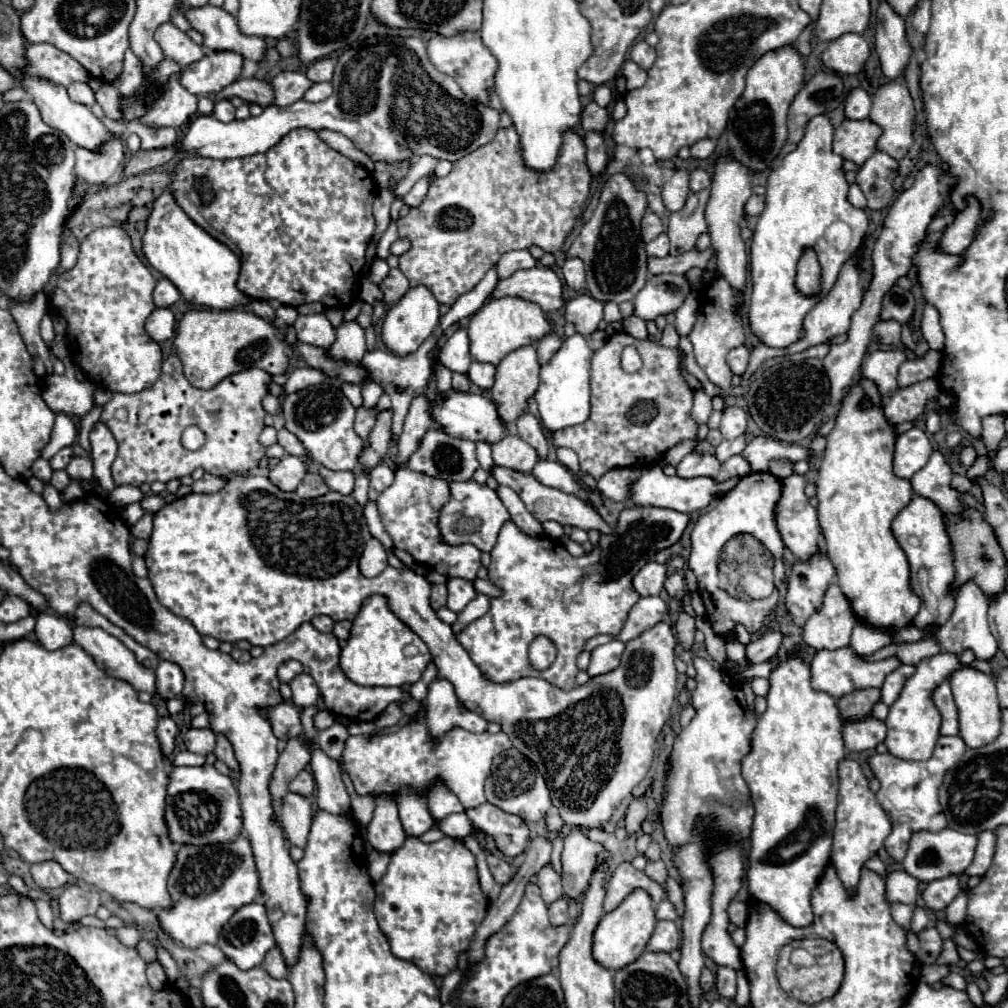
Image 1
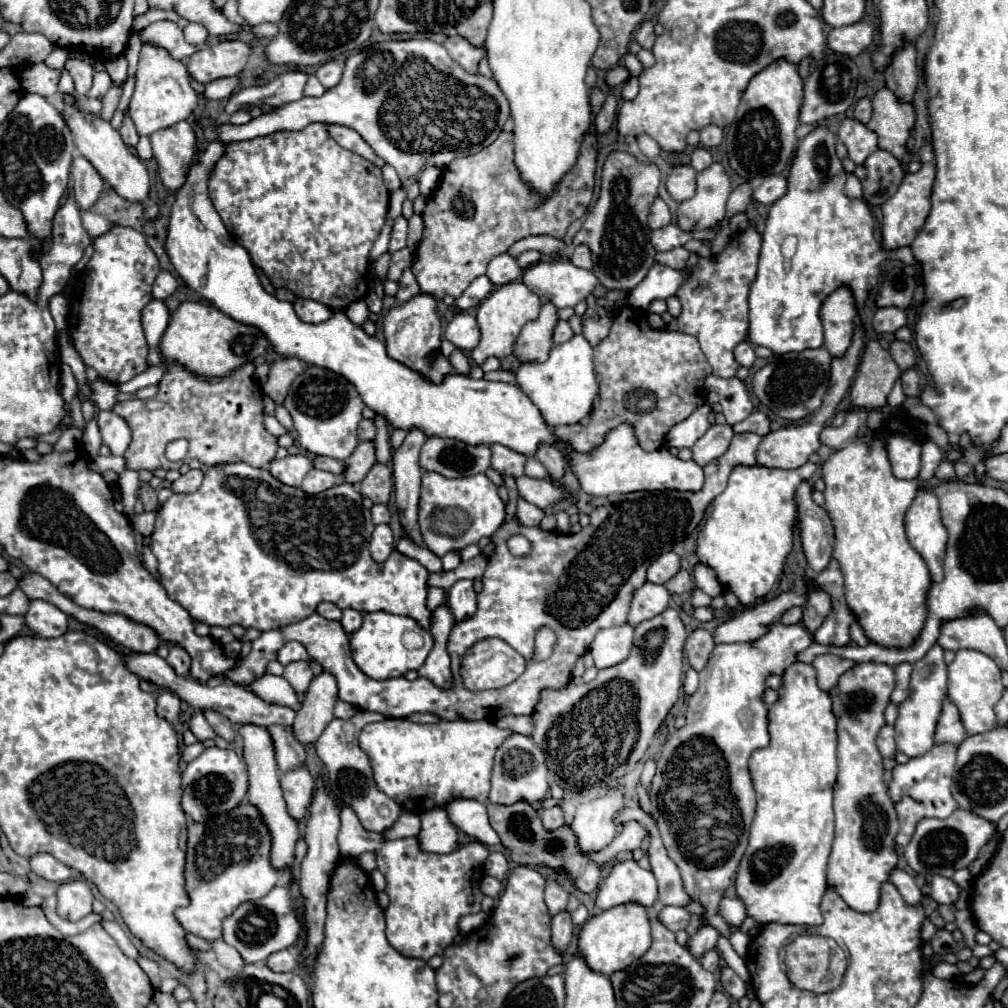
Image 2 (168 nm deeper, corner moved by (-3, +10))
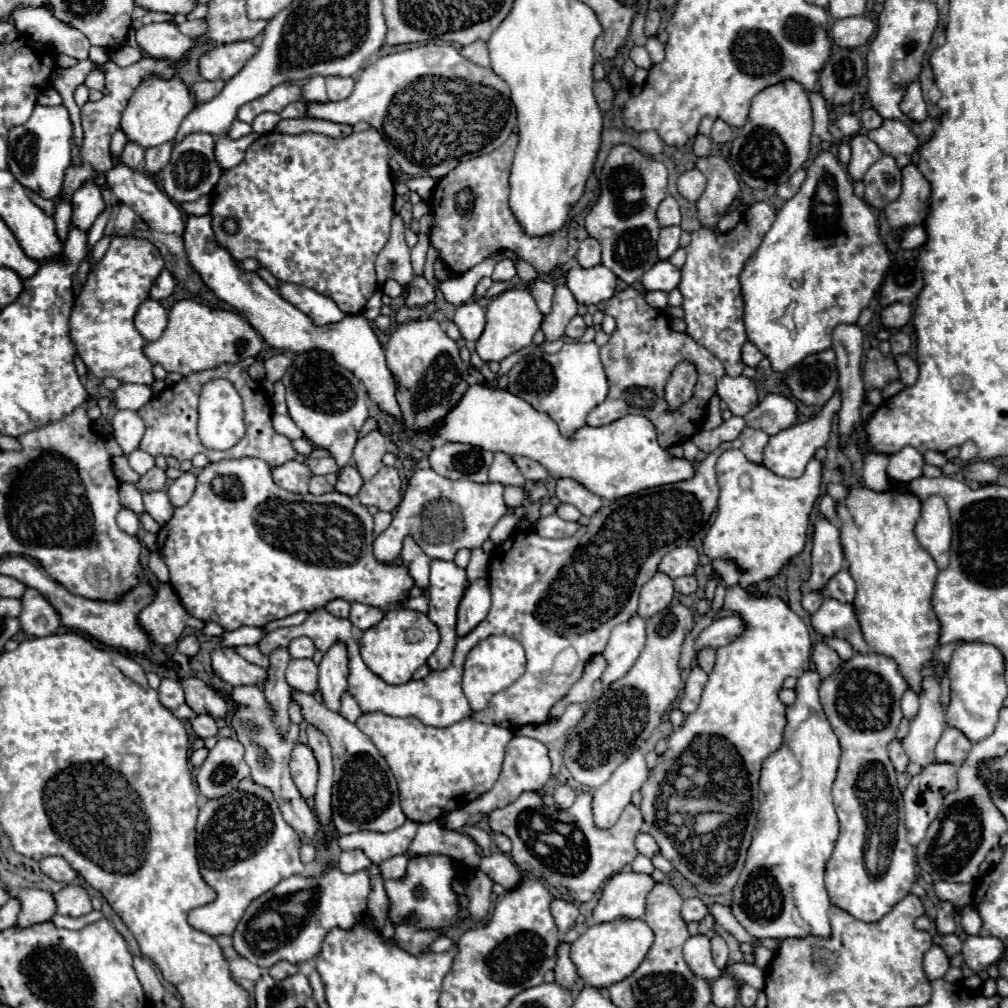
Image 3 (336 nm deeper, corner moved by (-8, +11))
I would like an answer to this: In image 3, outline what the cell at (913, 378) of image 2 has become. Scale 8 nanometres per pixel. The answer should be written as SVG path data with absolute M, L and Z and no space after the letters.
M908 354L894 356L894 362L896 362L898 372L900 372L900 382L902 382L904 386L914 384L916 378L918 378L918 364L916 364Z

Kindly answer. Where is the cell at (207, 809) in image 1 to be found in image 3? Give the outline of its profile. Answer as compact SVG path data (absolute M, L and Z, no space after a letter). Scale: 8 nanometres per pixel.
M220 738L200 766L196 782L206 798L220 798L234 790L246 776L250 776L250 770L244 762L242 744L234 738Z

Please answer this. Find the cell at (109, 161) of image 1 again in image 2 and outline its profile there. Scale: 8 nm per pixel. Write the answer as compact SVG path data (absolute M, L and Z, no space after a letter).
M81 155L73 159L71 181L73 181L75 201L83 211L89 209L105 189L105 181L101 181L101 175L97 173L97 169L93 169L93 165L89 165L89 161L85 161L85 157Z

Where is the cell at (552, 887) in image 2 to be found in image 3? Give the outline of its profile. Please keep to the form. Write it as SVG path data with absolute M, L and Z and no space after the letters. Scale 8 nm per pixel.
M554 900L550 908L552 908L552 916L554 916L554 922L556 922L558 930L562 934L566 934L574 926L574 922L578 918L576 904L568 902L568 900Z

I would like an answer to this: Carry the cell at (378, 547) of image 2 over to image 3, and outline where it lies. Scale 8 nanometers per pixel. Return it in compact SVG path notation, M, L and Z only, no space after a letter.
M432 468L416 470L408 480L402 502L398 504L392 524L376 538L374 556L378 562L392 564L400 558L402 542L416 530L416 544L424 550L430 560L454 560L462 548L480 548L496 522L506 514L502 498L502 484L476 484L470 480L450 480L436 474Z

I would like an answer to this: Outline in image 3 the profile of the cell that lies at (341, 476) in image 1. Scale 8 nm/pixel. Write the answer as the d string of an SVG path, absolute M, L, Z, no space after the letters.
M298 454L296 459L304 462L310 468L310 472L316 474L316 476L322 476L322 474L338 474L340 472L340 468L336 466L336 462L334 462L332 456L330 458L306 458L306 456Z

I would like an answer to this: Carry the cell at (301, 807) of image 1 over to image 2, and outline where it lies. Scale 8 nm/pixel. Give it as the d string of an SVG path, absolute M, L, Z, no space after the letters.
M305 767L281 775L281 789L287 801L287 811L295 821L305 819L309 811L309 801L313 801L315 781Z

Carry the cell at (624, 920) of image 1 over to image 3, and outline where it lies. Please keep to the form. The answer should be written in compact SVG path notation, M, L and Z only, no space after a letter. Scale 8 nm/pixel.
M618 918L614 922L594 924L586 928L586 932L580 934L580 938L570 946L570 960L574 960L578 976L584 980L586 986L608 988L610 984L616 984L618 980L630 976L630 972L638 968L638 964L650 950L652 942L654 942L654 932L644 920Z

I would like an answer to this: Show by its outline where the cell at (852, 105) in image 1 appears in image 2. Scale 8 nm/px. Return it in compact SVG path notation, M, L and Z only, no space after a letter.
M863 97L855 105L855 119L859 119L861 123L867 123L869 117L871 117L871 101L867 97Z

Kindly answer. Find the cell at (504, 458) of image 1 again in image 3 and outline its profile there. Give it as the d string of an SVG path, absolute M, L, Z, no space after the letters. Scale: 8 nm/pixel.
M498 452L490 466L490 482L500 482L502 486L524 486L526 478L520 474L508 454Z

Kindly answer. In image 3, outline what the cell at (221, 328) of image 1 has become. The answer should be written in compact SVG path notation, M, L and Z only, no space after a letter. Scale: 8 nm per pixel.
M180 300L168 312L168 326L164 334L158 340L148 342L144 346L144 354L148 356L152 364L160 364L166 372L180 372L188 376L192 372L214 368L224 362L240 362L244 358L256 358L260 348L262 348L262 336L242 316L234 312L226 312L226 310L212 310L210 306L194 302L194 300Z

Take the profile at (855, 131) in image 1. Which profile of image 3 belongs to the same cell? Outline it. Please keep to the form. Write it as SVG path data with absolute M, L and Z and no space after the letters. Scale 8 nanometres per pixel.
M866 134L852 136L850 146L852 146L852 160L848 164L848 174L852 176L852 180L862 180L864 172L882 156L882 152Z

